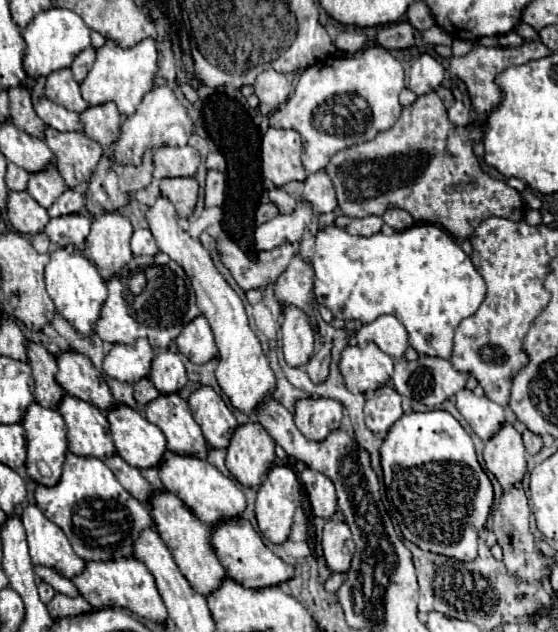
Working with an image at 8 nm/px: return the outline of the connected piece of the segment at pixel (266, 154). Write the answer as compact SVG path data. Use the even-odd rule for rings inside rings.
M268 128L268 132L262 136L262 174L274 186L280 188L292 180L306 178L300 156L302 156L302 140L300 140L298 132L284 130L284 128Z

